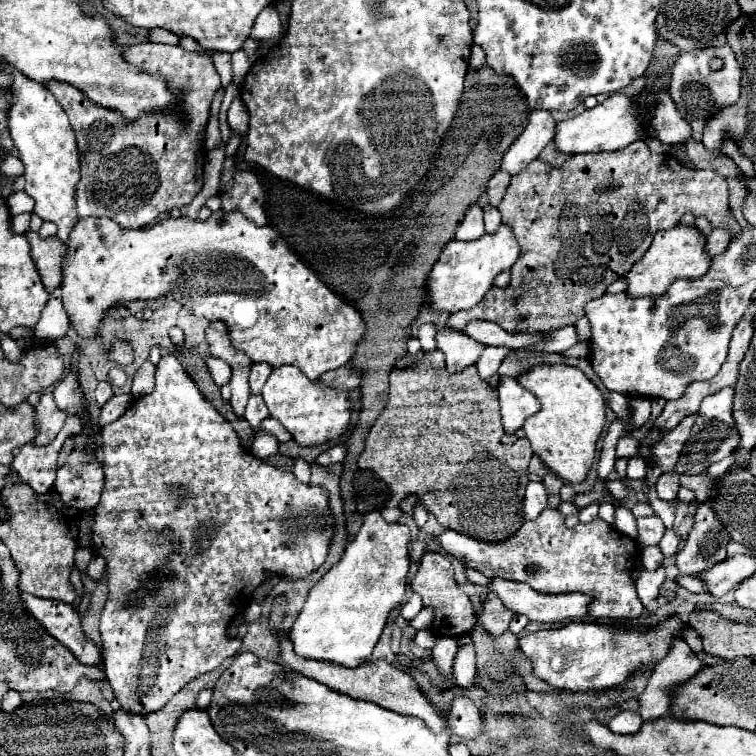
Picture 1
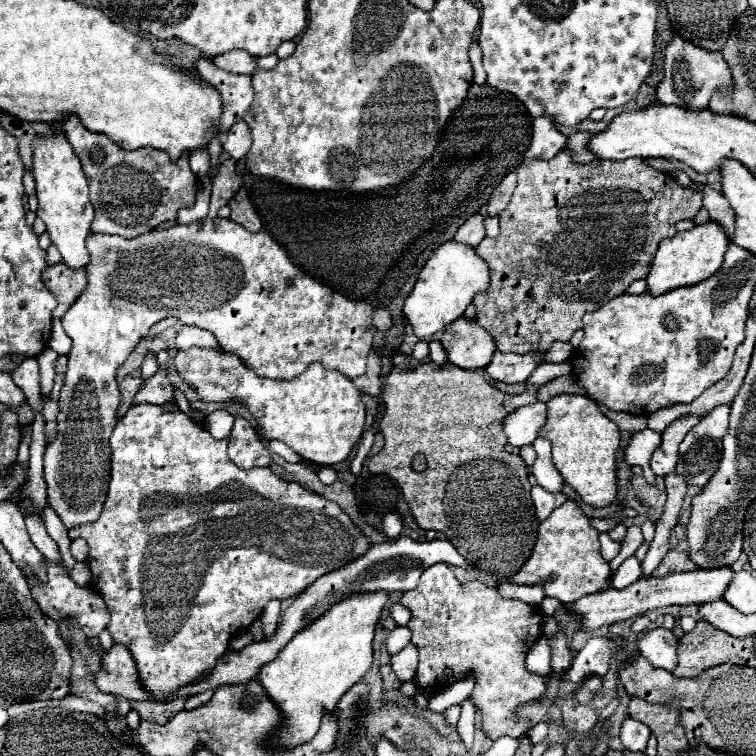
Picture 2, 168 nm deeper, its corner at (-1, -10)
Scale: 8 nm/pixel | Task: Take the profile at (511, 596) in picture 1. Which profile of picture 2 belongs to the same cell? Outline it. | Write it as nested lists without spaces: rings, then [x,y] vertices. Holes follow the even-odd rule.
[[[716,568],[716,570],[694,570],[694,572],[684,572],[684,574],[670,574],[664,578],[652,576],[650,580],[636,580],[628,588],[616,590],[608,588],[590,596],[582,596],[580,600],[572,602],[566,606],[566,612],[574,616],[580,622],[582,630],[596,630],[600,626],[610,626],[614,622],[624,622],[628,618],[640,616],[646,610],[660,608],[660,606],[670,606],[670,604],[706,604],[712,600],[724,598],[724,592],[728,584],[732,582],[734,570],[730,568]]]

